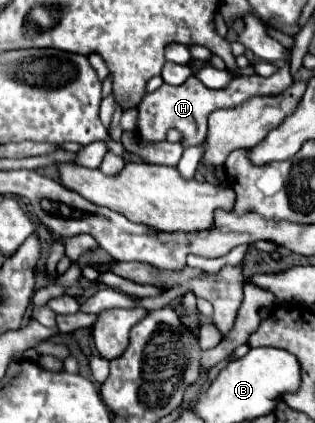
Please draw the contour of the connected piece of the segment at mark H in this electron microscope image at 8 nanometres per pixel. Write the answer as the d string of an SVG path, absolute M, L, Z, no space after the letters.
M283 65L277 69L271 77L259 77L259 75L249 75L249 77L235 77L227 87L213 91L205 87L197 77L189 77L183 85L167 85L163 83L157 91L147 93L137 107L139 117L137 117L137 135L143 139L143 143L161 143L167 139L169 129L179 129L183 133L183 145L199 145L205 141L207 133L207 117L221 107L237 107L239 103L245 103L247 99L255 95L277 95L279 91L285 91L293 83L293 77L289 73L289 65Z

